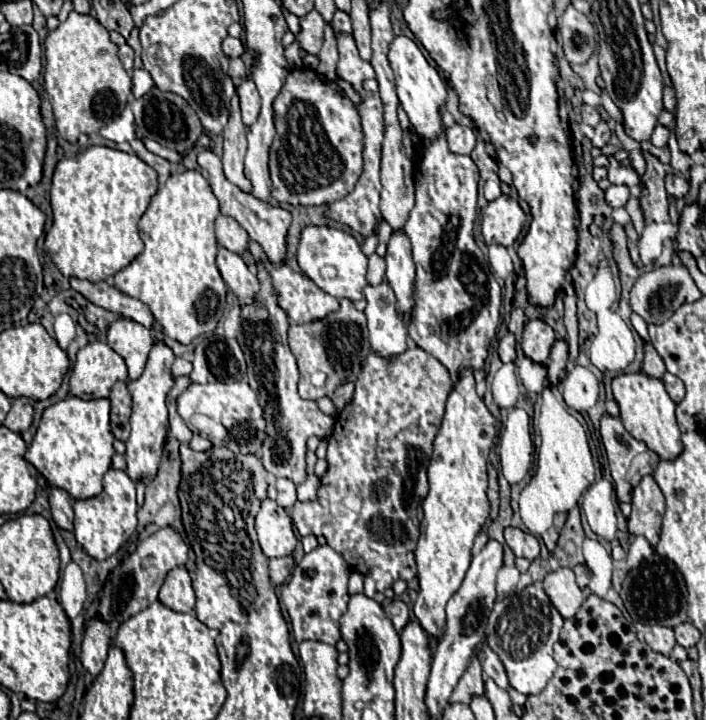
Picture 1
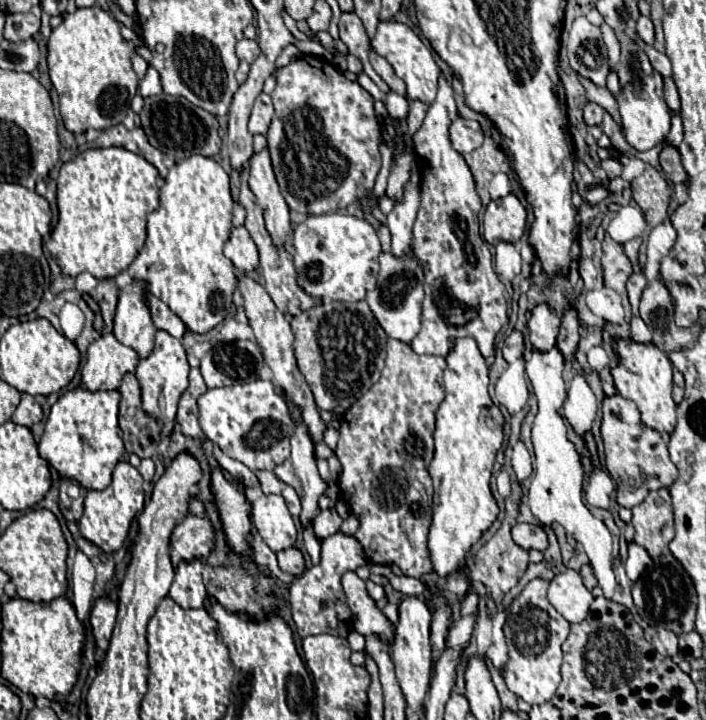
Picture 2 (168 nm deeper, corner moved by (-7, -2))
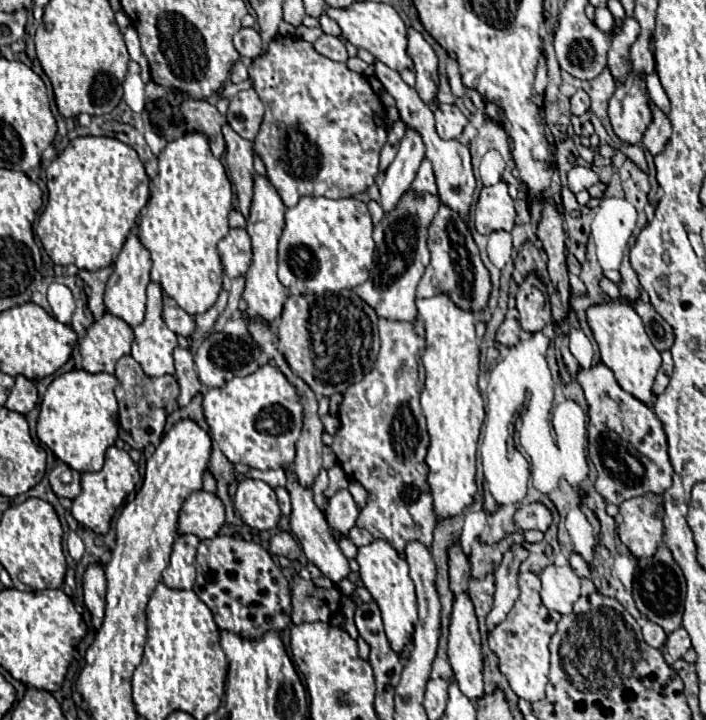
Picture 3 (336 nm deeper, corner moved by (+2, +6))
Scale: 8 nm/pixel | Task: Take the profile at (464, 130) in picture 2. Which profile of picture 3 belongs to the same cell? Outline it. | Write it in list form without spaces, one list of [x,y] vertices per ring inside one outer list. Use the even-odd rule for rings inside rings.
[[[439,103],[435,111],[435,127],[441,139],[455,139],[465,125],[467,125],[467,117],[455,105]]]

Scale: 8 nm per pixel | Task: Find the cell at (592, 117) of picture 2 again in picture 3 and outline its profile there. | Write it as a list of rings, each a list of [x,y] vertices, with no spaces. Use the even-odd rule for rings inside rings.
[[[577,89],[577,93],[571,97],[571,113],[585,115],[587,111],[589,111],[589,95],[583,89]]]

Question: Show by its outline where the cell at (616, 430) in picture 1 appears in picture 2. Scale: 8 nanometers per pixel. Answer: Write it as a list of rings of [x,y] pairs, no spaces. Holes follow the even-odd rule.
[[[620,395],[606,397],[602,403],[602,441],[606,449],[606,467],[616,481],[616,501],[622,507],[634,507],[644,501],[652,489],[670,487],[678,477],[676,465],[670,461],[666,439],[642,425],[636,405]]]

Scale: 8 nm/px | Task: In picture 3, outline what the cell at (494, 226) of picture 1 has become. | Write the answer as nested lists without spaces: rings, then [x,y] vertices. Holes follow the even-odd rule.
[[[499,181],[497,185],[483,187],[477,209],[475,209],[475,227],[479,233],[483,231],[511,231],[515,223],[513,199],[507,191],[507,183]]]

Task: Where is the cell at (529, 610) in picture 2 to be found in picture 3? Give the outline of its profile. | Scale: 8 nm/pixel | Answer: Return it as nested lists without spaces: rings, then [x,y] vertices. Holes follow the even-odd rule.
[[[525,571],[519,575],[519,587],[521,595],[515,601],[513,609],[507,613],[505,621],[497,625],[497,629],[491,631],[489,635],[489,645],[491,649],[499,655],[501,661],[501,671],[505,673],[511,689],[525,701],[535,703],[545,697],[545,687],[547,687],[547,675],[549,675],[549,639],[555,633],[559,613],[549,611],[539,597],[541,591],[541,581],[535,573]]]

